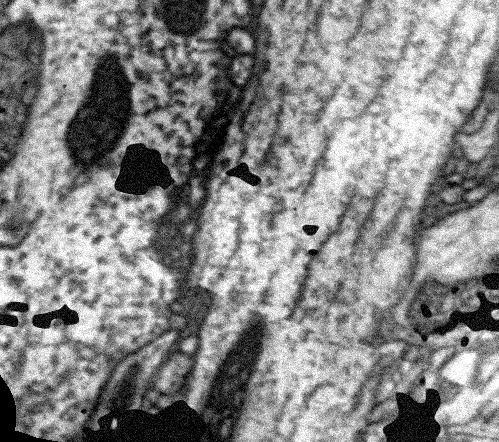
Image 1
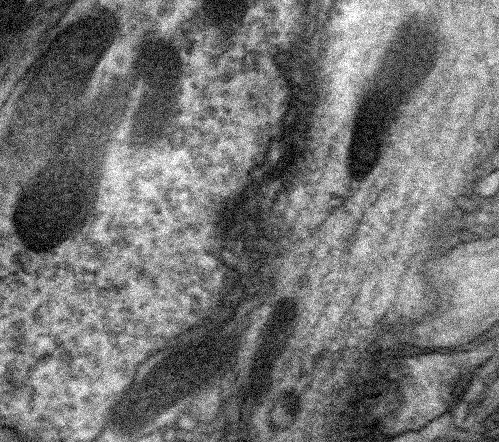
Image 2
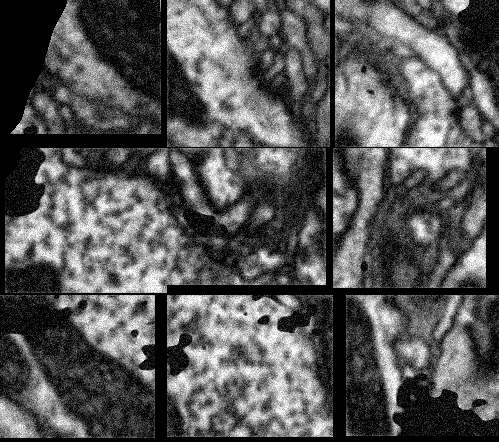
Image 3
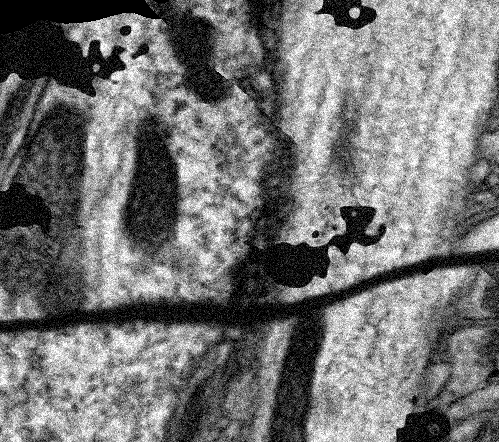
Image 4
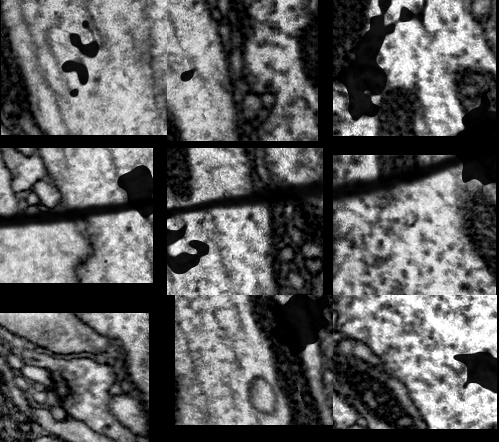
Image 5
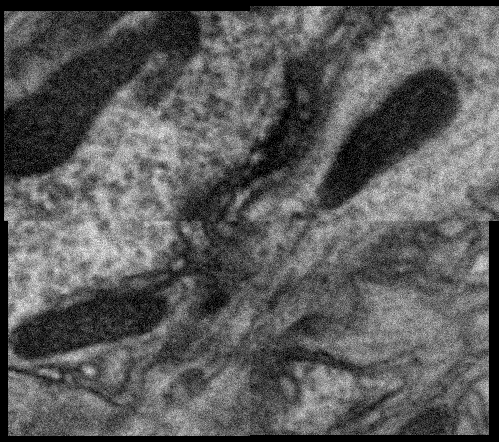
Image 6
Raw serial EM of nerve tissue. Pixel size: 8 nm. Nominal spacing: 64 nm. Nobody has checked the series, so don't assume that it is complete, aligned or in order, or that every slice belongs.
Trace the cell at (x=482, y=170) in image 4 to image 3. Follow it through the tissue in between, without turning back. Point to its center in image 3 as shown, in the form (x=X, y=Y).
(x=270, y=25)

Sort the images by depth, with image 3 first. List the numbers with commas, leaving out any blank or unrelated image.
3, 6, 2, 5, 4, 1

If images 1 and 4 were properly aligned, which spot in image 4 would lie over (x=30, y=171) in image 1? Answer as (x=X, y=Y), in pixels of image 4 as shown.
(x=91, y=264)

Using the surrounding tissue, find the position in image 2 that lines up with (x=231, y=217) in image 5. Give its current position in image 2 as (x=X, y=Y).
(x=309, y=205)

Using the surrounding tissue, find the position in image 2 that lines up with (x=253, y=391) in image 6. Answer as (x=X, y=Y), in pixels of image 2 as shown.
(x=354, y=405)

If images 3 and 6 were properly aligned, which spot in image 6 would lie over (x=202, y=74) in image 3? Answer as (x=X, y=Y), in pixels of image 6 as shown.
(x=384, y=188)

